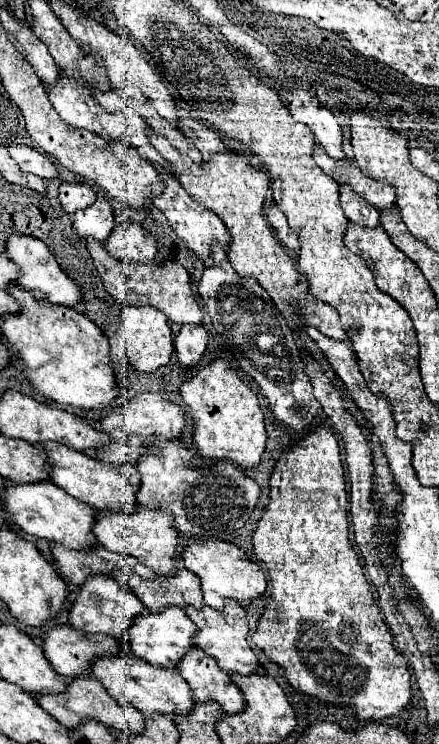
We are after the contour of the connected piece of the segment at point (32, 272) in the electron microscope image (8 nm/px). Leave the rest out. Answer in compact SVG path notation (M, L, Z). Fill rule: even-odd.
M11 234L11 238L5 244L5 254L17 264L17 268L19 268L17 286L21 286L23 290L29 290L29 292L37 290L37 292L41 292L39 294L41 300L49 300L53 304L63 304L63 306L75 306L81 300L79 288L71 282L71 278L67 278L63 274L63 270L55 262L53 254L49 252L49 248L41 240L37 240L35 236Z

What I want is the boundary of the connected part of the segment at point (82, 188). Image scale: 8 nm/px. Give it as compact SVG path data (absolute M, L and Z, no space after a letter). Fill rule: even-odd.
M63 182L59 186L59 202L65 214L73 214L79 208L89 208L97 200L95 192L87 184L69 184Z

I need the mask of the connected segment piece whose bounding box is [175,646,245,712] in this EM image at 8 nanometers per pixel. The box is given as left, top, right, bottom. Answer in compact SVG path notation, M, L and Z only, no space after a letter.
M199 646L189 648L175 668L187 680L193 700L215 700L225 712L237 712L241 706L245 706L241 690L217 666L215 658L205 654Z

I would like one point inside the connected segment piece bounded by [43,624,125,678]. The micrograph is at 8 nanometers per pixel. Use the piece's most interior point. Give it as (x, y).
(69, 651)

